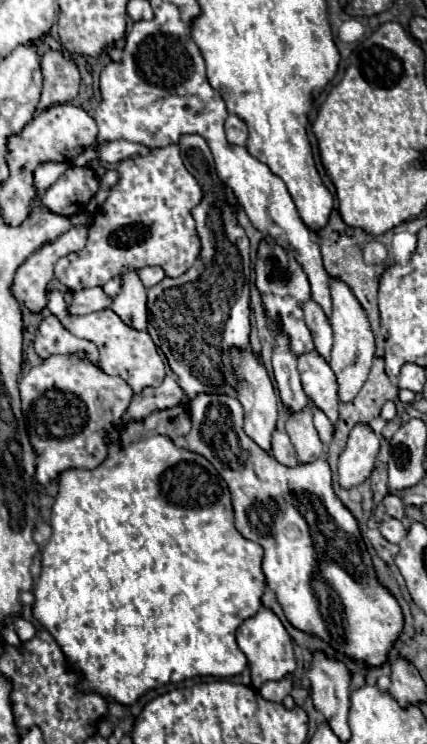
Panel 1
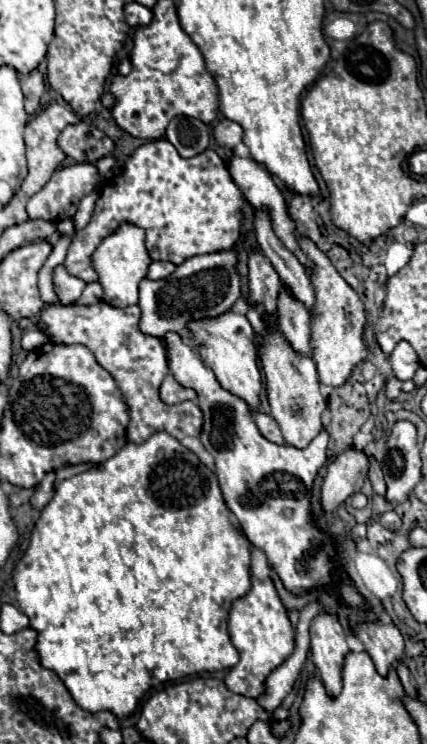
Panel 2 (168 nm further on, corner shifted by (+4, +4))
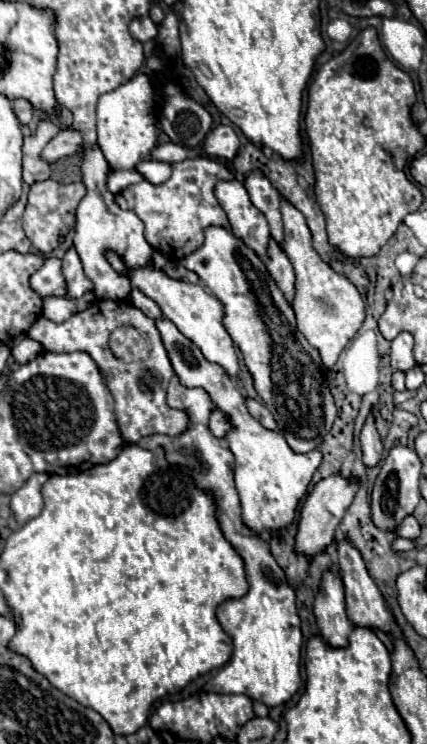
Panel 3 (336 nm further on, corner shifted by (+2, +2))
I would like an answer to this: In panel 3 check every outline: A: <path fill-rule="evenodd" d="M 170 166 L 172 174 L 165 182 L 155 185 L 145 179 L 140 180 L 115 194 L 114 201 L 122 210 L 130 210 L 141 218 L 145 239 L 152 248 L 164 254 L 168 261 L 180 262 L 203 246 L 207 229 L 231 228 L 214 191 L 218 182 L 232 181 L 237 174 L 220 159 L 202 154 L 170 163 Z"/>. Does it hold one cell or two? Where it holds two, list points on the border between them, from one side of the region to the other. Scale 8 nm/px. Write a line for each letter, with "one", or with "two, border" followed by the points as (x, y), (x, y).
A: one

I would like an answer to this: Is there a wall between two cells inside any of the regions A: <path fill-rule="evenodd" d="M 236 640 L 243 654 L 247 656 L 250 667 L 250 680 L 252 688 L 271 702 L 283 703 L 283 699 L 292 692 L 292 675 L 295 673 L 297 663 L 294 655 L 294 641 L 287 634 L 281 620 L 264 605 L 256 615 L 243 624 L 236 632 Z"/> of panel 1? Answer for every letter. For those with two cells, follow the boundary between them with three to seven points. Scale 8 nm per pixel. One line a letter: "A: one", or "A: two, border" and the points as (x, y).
A: two, border (291, 675), (287, 675), (277, 681), (267, 681), (258, 691)

